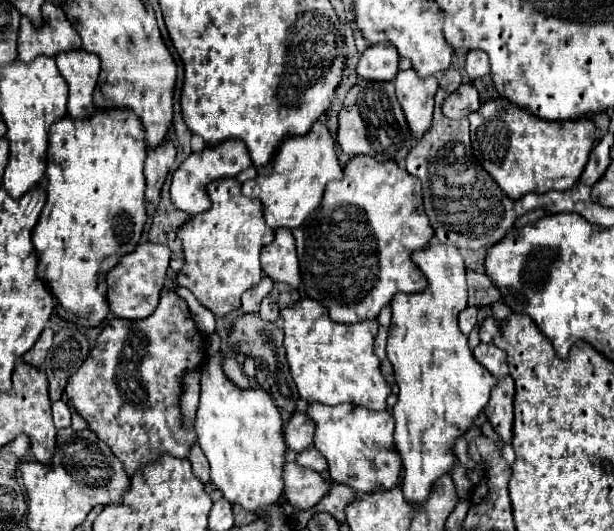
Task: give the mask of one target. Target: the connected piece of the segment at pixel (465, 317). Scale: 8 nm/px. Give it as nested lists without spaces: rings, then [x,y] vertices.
[[[468,306],[464,312],[460,312],[460,328],[464,334],[470,334],[476,324],[478,324],[478,308],[476,306]]]

